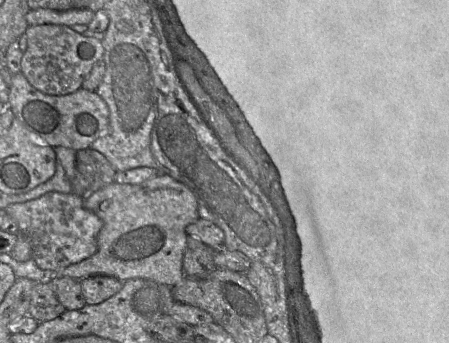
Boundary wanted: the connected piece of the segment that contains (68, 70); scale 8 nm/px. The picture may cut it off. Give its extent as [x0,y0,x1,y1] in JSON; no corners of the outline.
[21,25,103,95]

